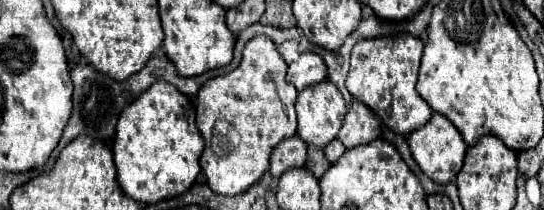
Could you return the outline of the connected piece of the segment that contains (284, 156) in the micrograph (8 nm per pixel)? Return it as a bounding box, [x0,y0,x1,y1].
[269,136,307,180]

